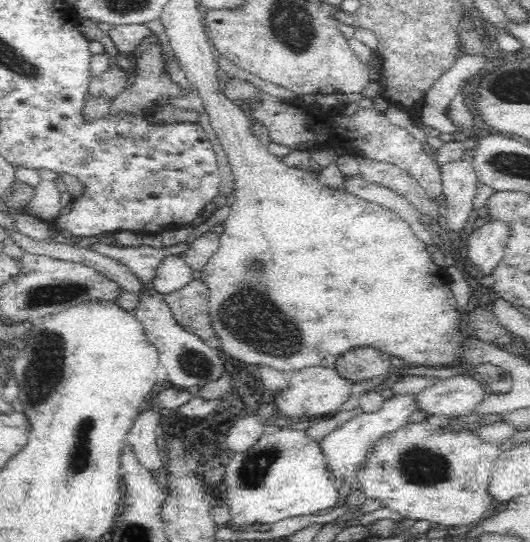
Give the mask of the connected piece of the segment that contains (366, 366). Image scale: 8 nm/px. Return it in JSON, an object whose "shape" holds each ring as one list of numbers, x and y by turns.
{"shape":[[371,347,350,350,334,366,351,384,386,375,394,370,390,364,390,356]]}

